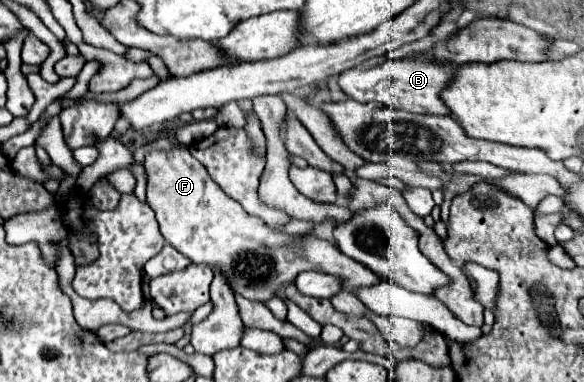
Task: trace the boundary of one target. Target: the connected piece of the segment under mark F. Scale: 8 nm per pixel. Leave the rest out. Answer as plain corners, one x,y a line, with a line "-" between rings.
187,147
175,149
175,151
151,151
147,153
143,165
147,175
147,203
155,211
163,239
169,245
173,245
179,253
185,253
185,257
189,257
193,263
209,263
213,267
217,265
229,277
231,289
235,289
235,293
247,299
267,301
277,291
285,289
285,285
291,283
299,271
307,271
307,269
315,269
321,273
339,277
343,289
349,293
357,293
359,289
377,285
381,281
371,269
365,269
365,265
361,265
359,261
353,261
351,257
345,257
331,241
309,237
305,243
297,247
287,247
287,241
291,241
291,235
283,235
279,233
279,229
269,229
267,225
263,225
259,217
249,215
237,201
227,197
217,187
217,183
209,177
205,167
201,167
199,161
195,161
195,157
187,151

